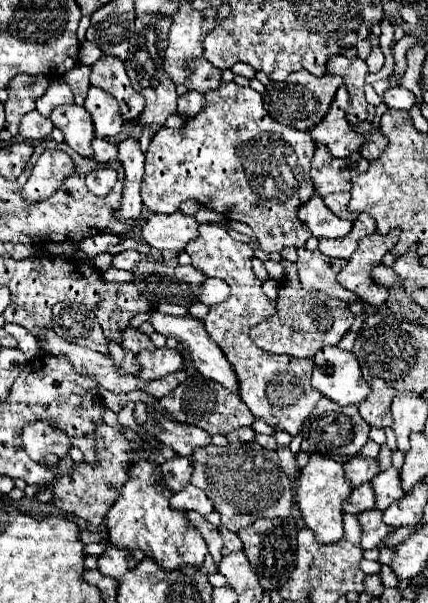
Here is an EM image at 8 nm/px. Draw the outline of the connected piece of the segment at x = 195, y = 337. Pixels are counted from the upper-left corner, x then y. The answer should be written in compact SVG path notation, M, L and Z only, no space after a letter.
M153 311L153 317L151 317L151 323L155 327L157 333L163 333L163 335L173 335L185 349L187 353L191 355L191 363L193 367L207 379L213 379L217 383L221 383L229 393L235 393L239 395L239 379L237 379L237 373L233 371L231 363L227 361L227 357L223 355L223 351L219 349L219 345L209 337L209 333L205 331L203 323L199 319L193 319L193 317L171 317L171 315L163 315L159 311Z

